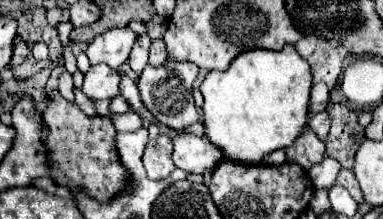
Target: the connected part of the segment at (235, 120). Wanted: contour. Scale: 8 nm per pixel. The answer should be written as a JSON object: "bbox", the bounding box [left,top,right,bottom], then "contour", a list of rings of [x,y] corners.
{"bbox":[201,46,311,164],"contour":[[[285,46],[281,52],[273,50],[251,50],[239,54],[229,70],[209,72],[201,84],[203,102],[203,126],[205,136],[211,144],[223,150],[223,158],[237,164],[263,164],[263,158],[275,150],[293,144],[301,130],[307,128],[309,114],[309,92],[311,92],[311,72],[307,60],[303,60],[295,48]]]}

